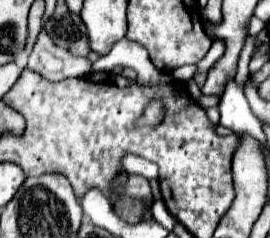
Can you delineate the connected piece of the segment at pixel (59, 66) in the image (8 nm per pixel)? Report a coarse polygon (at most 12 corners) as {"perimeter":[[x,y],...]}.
{"perimeter":[[44,30],[28,68],[52,82],[82,78],[92,64],[56,48]]}

